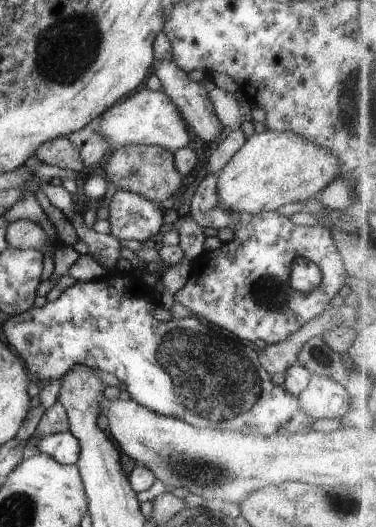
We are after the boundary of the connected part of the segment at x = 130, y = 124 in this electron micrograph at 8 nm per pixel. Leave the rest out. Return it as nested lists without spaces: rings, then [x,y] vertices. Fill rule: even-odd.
[[[142,88],[132,96],[116,102],[98,118],[95,120],[95,132],[106,140],[110,153],[129,145],[153,145],[163,147],[174,154],[179,149],[187,147],[190,142],[185,121],[163,91]]]

